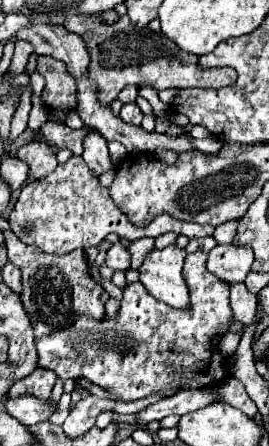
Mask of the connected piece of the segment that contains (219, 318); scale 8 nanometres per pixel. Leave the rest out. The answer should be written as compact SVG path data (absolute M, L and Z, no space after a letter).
M194 252L186 256L184 278L190 288L190 308L176 310L164 302L150 300L150 294L142 288L142 282L128 284L124 288L124 298L120 312L114 318L78 318L70 328L42 336L36 340L38 348L38 366L54 370L62 380L68 378L88 378L92 384L98 384L114 394L116 400L138 400L152 392L166 392L166 396L176 394L178 390L204 389L215 386L228 376L228 362L220 352L218 342L224 332L228 332L228 320L232 318L226 282L220 282L206 270L206 252Z

